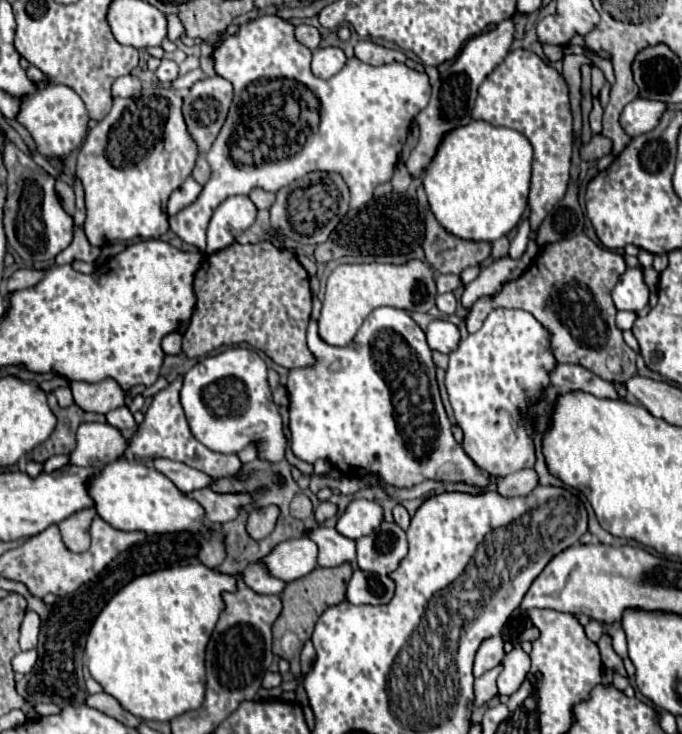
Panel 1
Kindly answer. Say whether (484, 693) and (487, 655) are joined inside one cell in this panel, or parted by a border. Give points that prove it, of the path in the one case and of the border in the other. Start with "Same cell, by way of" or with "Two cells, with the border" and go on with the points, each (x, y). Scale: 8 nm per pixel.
Two cells, with the border (475, 678), (485, 675), (486, 671), (490, 671), (490, 669), (493, 669), (494, 667), (497, 667), (499, 664), (501, 664)

